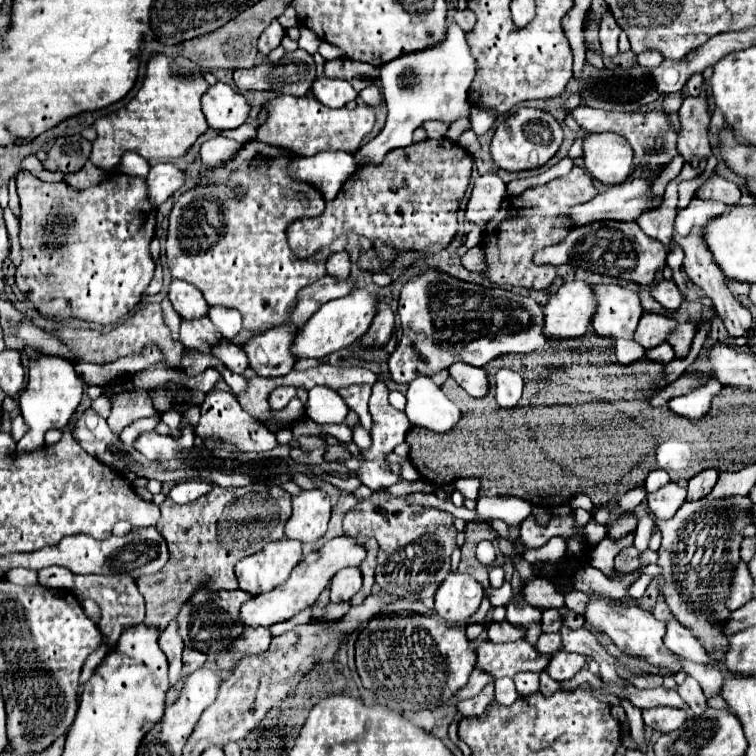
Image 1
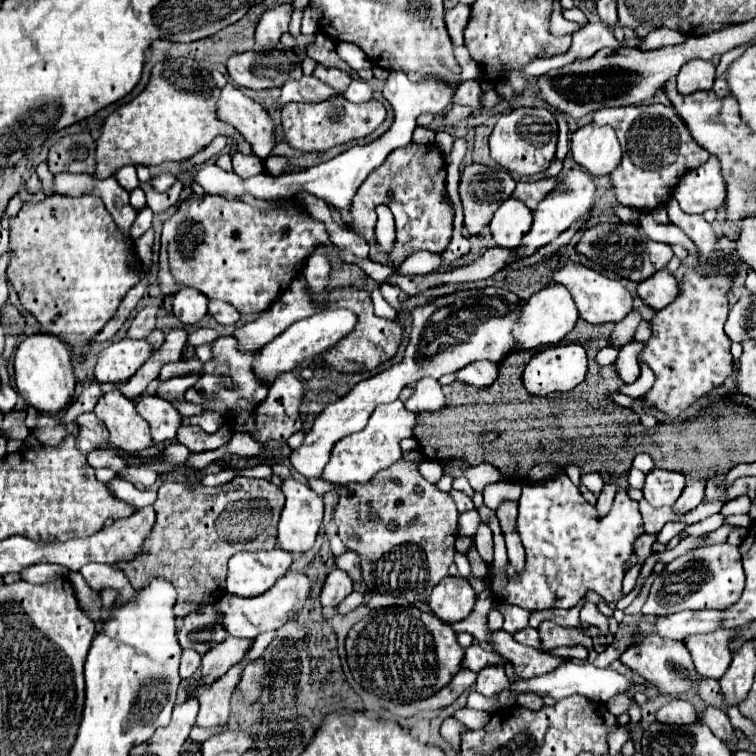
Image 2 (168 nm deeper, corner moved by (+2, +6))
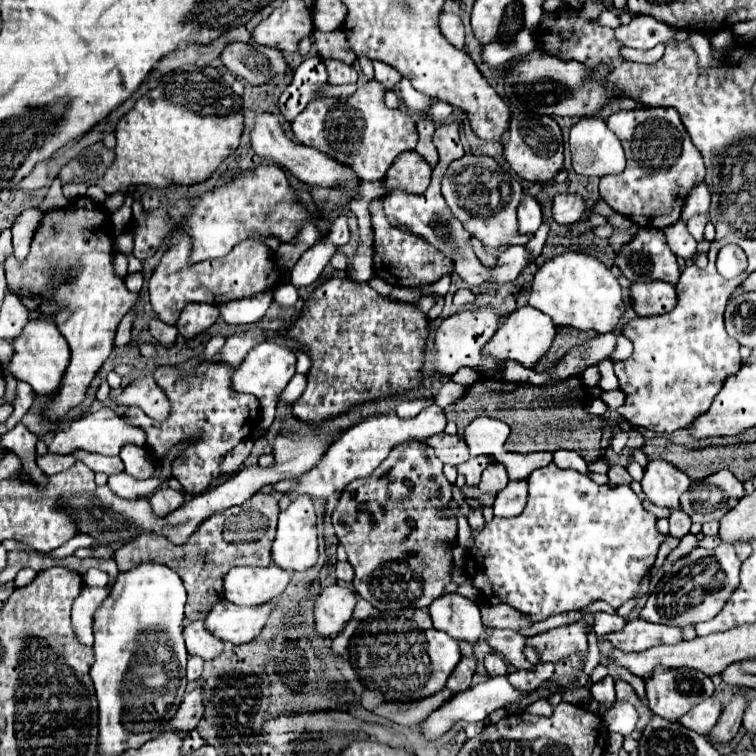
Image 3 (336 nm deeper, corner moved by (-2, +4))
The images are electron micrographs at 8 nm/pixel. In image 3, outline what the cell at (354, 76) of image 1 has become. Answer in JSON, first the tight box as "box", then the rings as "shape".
{"box":[313,29,357,65],"shape":[[[315,29],[313,41],[315,41],[317,51],[323,59],[337,59],[337,61],[343,61],[347,65],[353,65],[357,59],[357,55],[353,53],[353,49],[347,43],[345,31],[341,31],[341,29],[331,31],[331,33],[323,33],[323,31]]]}

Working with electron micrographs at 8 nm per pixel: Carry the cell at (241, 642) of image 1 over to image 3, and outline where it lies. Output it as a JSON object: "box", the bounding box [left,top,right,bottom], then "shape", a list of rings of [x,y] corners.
{"box":[169,689,203,733],"shape":[[[193,689],[185,701],[179,705],[175,717],[169,721],[169,731],[179,731],[179,733],[189,733],[197,727],[197,723],[201,721],[203,715],[203,691],[201,689]]]}

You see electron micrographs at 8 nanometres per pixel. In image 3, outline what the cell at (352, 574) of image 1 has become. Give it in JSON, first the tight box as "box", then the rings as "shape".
{"box":[313,585,357,639],"shape":[[[343,585],[325,587],[321,595],[315,599],[315,607],[313,607],[317,635],[335,639],[351,619],[355,603],[357,597],[351,589]]]}

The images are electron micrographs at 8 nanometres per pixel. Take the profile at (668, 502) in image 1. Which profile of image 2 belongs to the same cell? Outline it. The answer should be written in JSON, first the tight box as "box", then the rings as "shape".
{"box":[643,469,685,507],"shape":[[[653,469],[647,473],[643,495],[653,507],[663,505],[675,505],[681,491],[685,487],[685,475],[677,471],[665,471],[665,469]]]}

